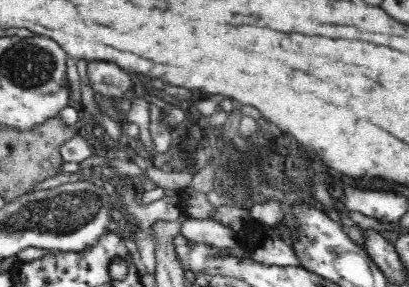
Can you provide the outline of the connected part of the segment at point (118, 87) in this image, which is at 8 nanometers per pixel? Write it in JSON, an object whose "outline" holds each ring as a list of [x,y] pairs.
{"outline":[[[91,61],[87,65],[87,77],[95,91],[110,99],[119,100],[132,91],[129,74],[115,63]]]}

